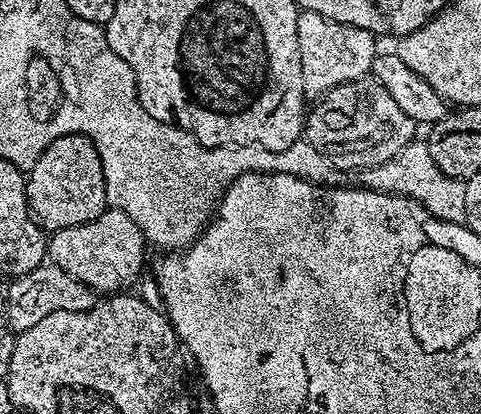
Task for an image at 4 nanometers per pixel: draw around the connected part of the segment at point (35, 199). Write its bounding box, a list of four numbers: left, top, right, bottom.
[26,134,108,232]

